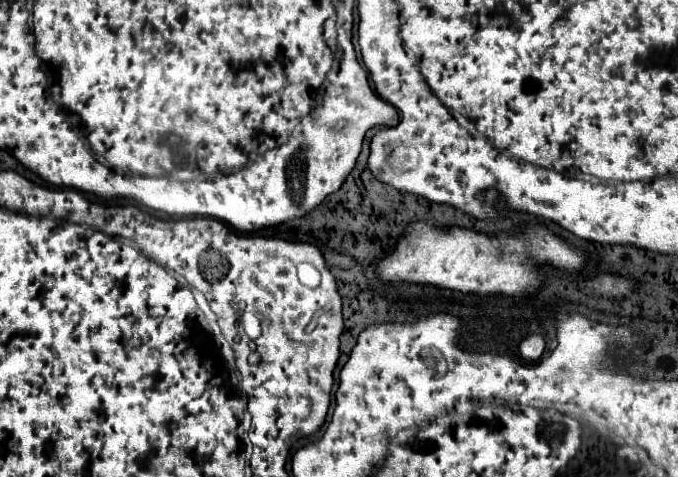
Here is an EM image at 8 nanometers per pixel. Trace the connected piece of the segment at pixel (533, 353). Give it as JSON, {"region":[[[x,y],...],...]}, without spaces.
{"region":[[[531,334],[527,336],[527,340],[523,338],[519,342],[519,352],[521,357],[525,360],[537,360],[540,359],[545,350],[545,340],[543,336],[539,334]]]}

